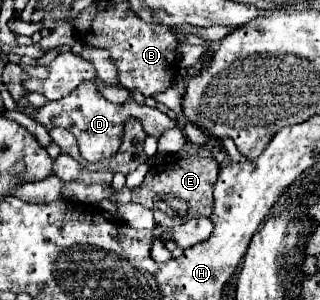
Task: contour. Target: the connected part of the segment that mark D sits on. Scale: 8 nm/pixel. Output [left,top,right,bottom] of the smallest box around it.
[34,80,176,162]

